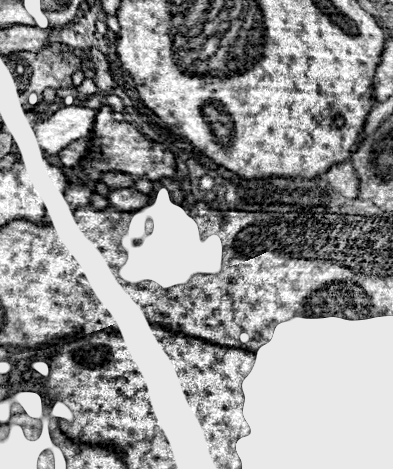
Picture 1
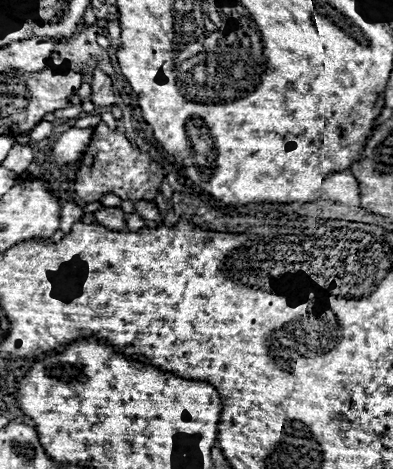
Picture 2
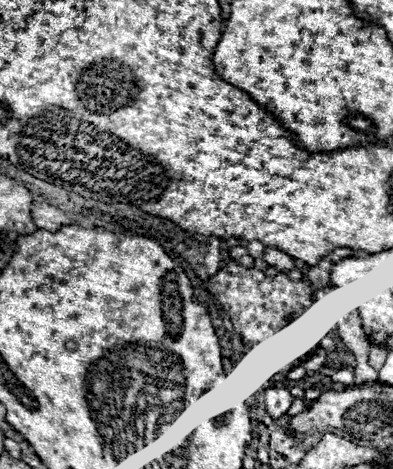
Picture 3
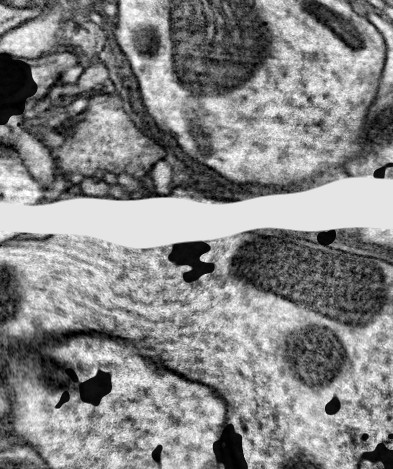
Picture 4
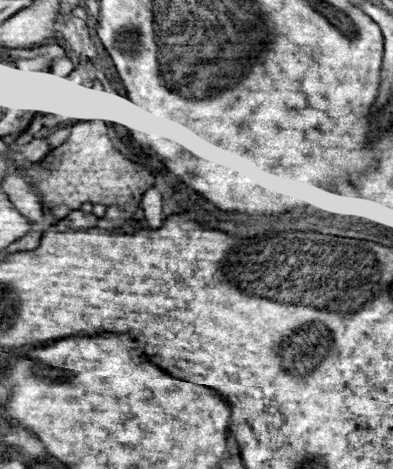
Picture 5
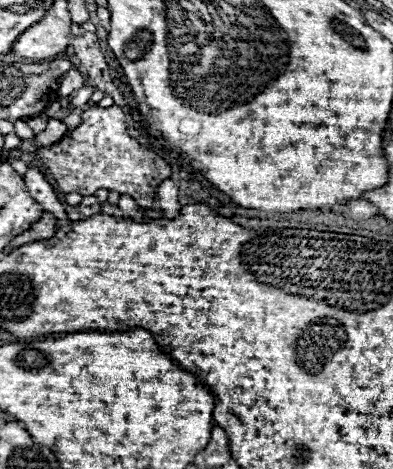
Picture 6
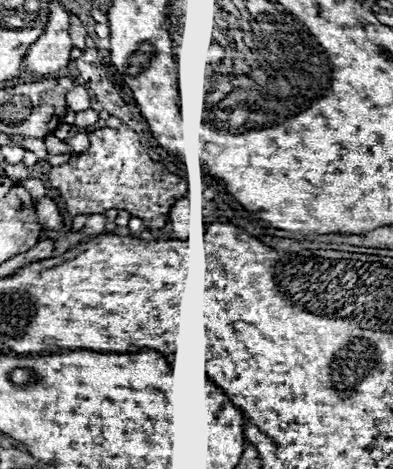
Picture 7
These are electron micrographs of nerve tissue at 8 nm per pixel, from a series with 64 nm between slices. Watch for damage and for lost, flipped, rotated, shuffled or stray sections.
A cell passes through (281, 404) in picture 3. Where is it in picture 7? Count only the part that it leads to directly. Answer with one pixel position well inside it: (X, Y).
(87, 119)

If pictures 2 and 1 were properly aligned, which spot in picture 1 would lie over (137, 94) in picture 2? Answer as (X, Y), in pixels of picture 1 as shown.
(133, 81)

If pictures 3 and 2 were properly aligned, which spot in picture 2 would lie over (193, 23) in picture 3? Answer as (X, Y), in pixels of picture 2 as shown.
(238, 430)

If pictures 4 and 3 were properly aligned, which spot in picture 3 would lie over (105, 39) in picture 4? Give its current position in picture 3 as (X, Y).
(262, 436)

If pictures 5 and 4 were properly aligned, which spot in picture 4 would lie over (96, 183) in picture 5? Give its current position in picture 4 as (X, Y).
(108, 152)

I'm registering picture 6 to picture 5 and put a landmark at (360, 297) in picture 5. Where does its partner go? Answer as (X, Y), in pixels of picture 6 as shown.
(372, 295)

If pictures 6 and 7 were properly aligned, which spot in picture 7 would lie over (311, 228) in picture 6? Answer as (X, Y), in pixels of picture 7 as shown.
(348, 248)

